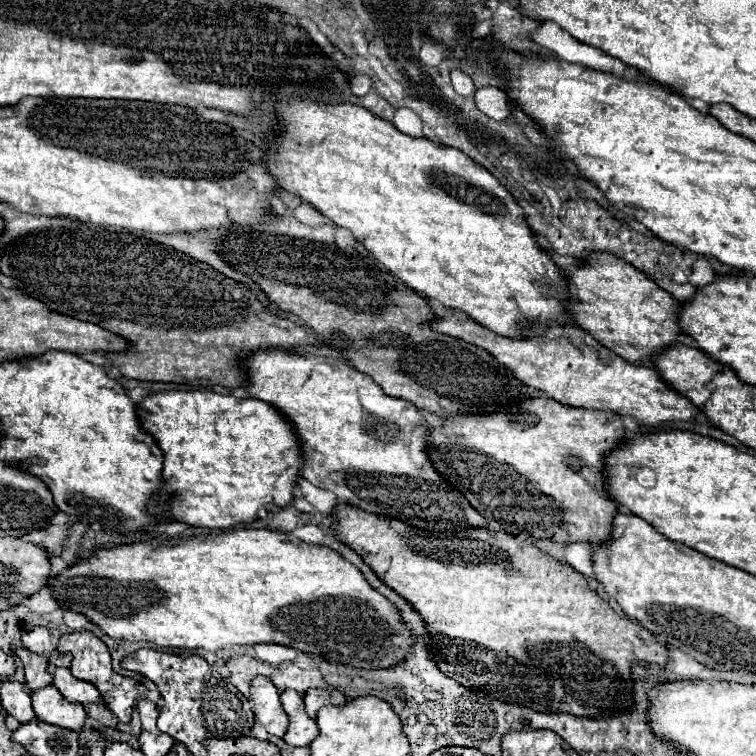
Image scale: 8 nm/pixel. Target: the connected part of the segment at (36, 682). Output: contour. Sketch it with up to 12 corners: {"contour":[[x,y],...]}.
{"contour":[[31,653],[25,663],[29,691],[51,685],[47,659]]}

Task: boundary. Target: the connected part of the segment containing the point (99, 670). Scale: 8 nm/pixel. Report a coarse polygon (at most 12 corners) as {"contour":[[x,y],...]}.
{"contour":[[91,631],[61,637],[71,675],[93,683],[129,723],[139,683],[111,669],[107,645]]}

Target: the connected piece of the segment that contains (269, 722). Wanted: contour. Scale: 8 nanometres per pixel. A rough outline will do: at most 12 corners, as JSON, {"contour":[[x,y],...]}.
{"contour":[[267,677],[251,681],[255,721],[283,737],[289,719]]}

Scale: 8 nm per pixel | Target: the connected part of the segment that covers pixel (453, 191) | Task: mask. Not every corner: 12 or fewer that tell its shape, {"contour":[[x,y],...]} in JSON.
{"contour":[[277,97],[275,183],[497,335],[561,269],[465,153]]}

